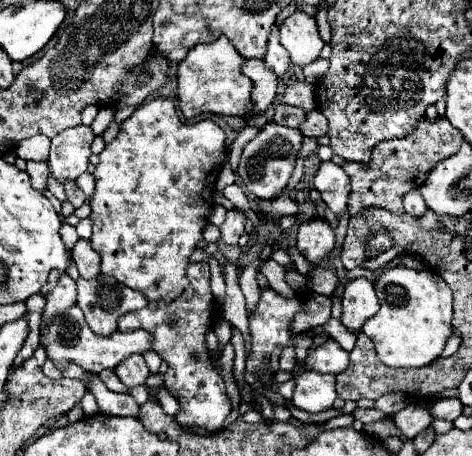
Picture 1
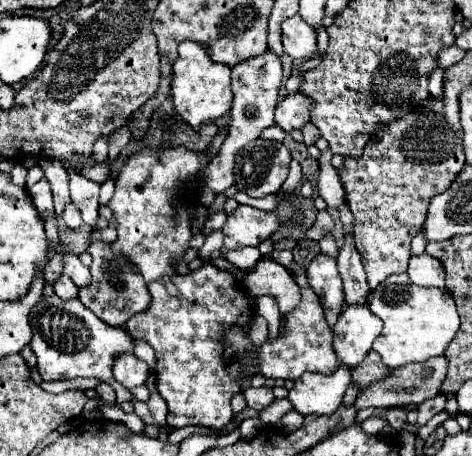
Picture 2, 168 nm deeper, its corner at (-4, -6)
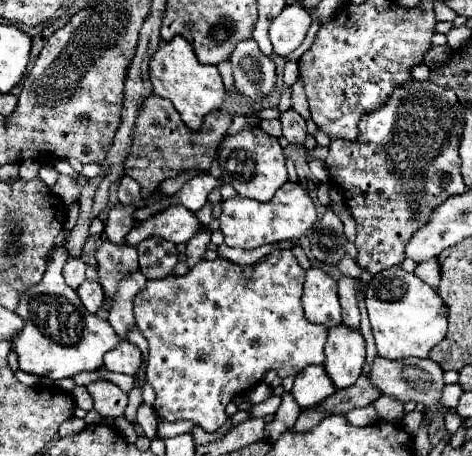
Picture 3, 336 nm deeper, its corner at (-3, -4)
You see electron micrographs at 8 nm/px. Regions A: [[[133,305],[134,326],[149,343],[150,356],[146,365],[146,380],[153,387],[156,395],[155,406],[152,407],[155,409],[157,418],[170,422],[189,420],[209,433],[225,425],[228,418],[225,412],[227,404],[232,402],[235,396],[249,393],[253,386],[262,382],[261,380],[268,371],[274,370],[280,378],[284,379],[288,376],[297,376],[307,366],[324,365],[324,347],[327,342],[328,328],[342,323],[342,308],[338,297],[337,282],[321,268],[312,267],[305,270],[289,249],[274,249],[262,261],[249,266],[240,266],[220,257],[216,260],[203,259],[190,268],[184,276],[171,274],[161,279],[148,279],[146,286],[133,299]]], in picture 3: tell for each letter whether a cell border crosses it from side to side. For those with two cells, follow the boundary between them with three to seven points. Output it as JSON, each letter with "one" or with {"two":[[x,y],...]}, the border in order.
{"A":{"two":[[307,270],[303,280],[301,296],[303,314],[311,322],[320,323],[327,328]]}}

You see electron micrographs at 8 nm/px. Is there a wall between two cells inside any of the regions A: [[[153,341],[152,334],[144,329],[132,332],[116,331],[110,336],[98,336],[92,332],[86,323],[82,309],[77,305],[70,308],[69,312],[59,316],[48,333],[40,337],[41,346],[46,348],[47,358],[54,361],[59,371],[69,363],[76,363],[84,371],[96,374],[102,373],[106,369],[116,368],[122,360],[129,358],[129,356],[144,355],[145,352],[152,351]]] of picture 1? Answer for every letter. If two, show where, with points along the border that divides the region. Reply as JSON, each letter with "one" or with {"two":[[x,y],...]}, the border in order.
{"A":"one"}

